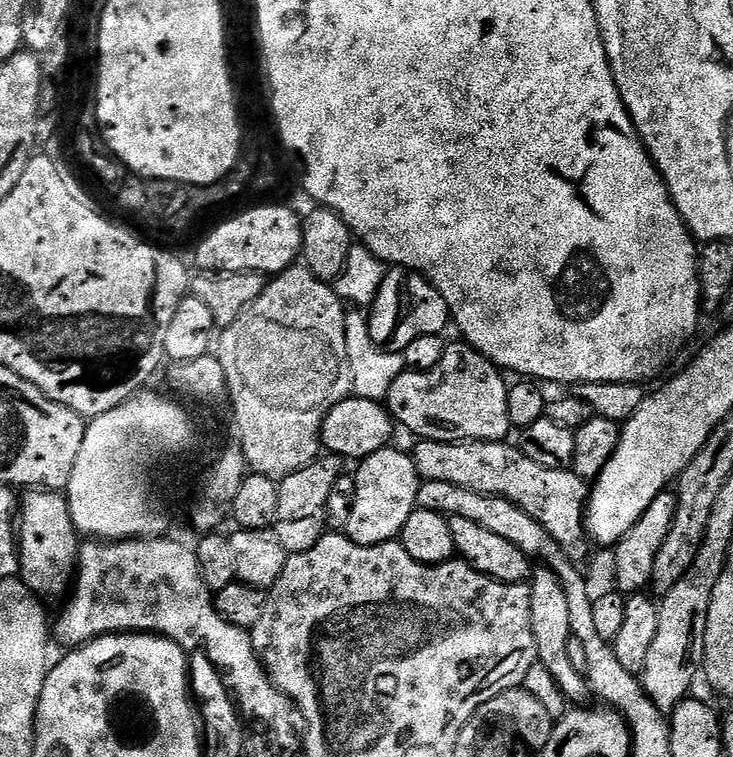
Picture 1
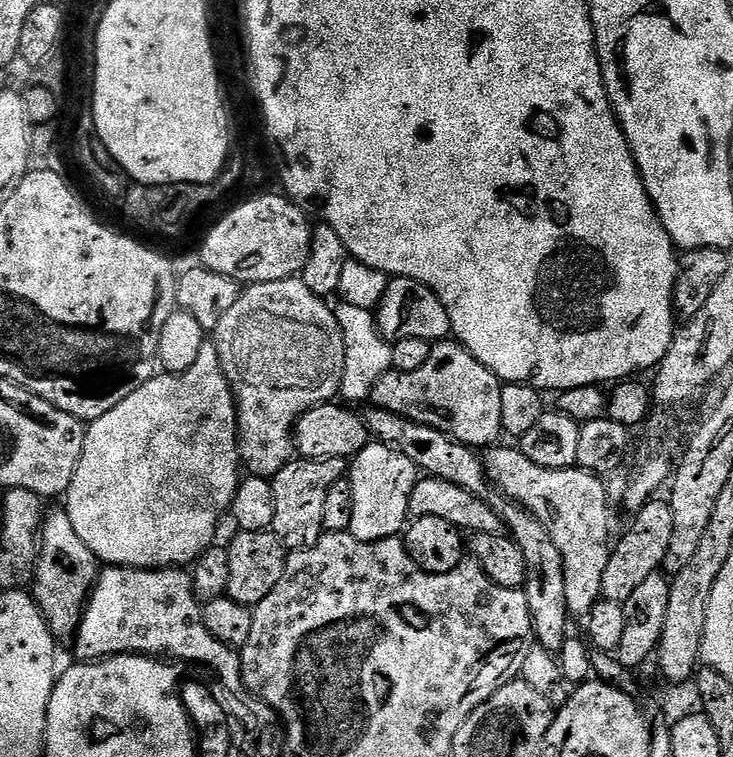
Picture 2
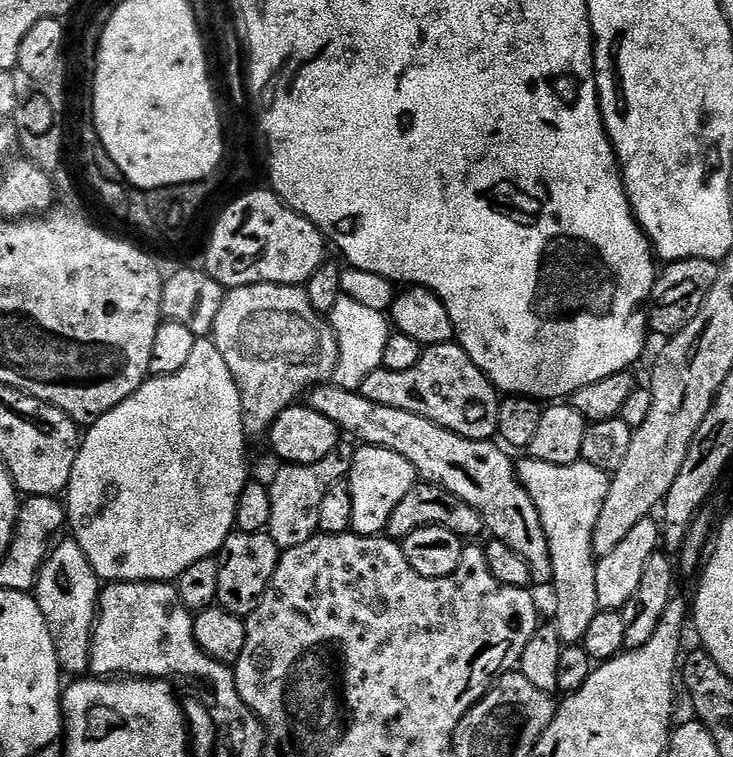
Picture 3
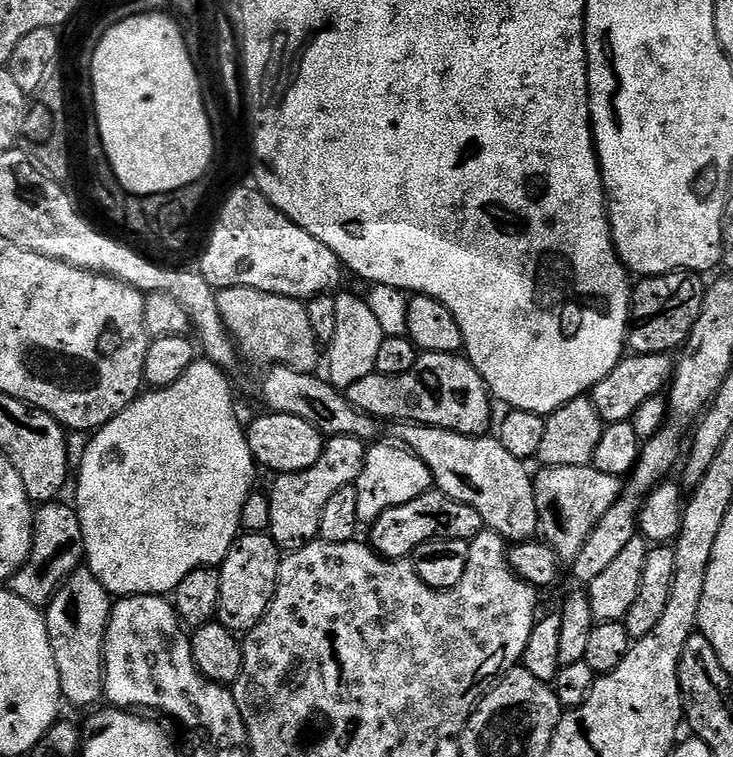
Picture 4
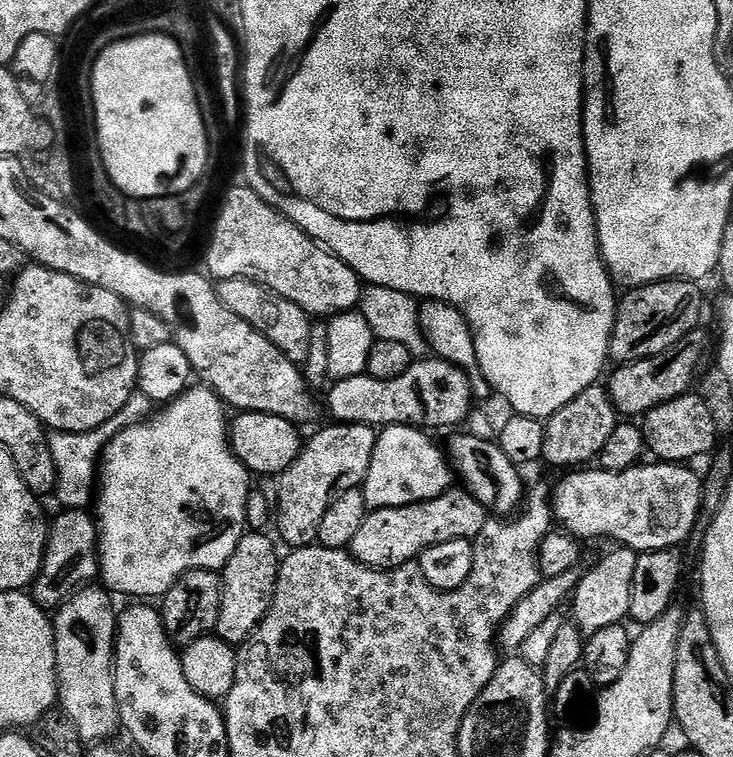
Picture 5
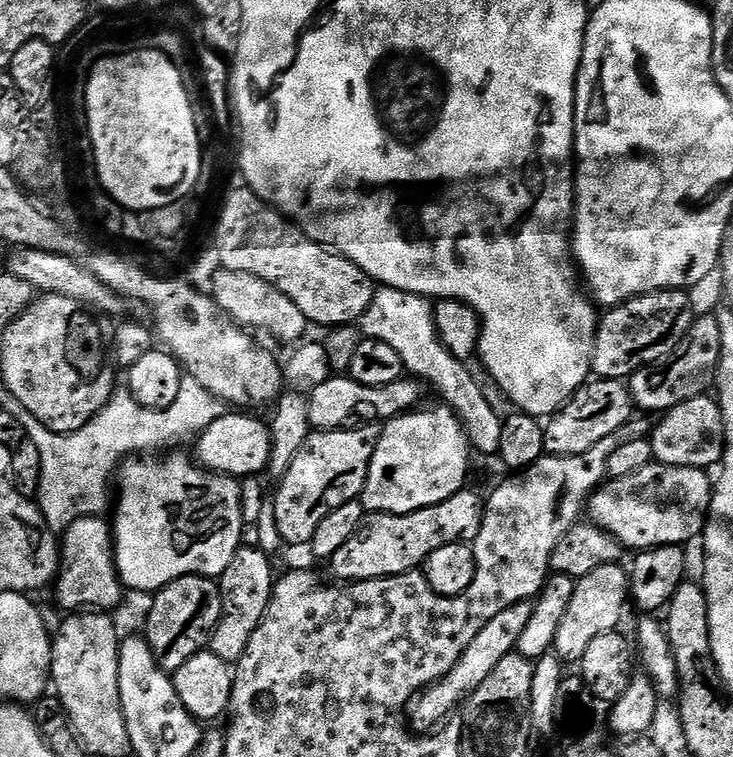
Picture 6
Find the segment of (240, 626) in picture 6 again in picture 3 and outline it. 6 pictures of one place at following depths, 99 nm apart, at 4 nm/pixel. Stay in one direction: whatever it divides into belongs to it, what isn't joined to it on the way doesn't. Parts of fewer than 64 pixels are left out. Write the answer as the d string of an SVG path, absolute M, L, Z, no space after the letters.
M233 530L218 553L218 594L216 604L230 614L247 618L260 604L262 594L270 586L278 570L282 549L267 531L241 532Z

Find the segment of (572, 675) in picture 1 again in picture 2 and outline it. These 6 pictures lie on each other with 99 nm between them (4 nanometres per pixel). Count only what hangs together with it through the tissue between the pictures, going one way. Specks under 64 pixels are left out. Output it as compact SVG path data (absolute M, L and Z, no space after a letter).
M504 502L504 505L499 505L498 511L507 535L512 537L512 541L522 552L522 558L526 558L528 580L523 590L526 594L526 602L530 606L535 643L541 648L559 653L564 641L570 636L568 632L570 617L566 606L566 572L562 554L558 546L554 546L554 538L550 538L546 526L542 526L542 522L538 522L538 518L534 518L534 514L527 512L521 504Z

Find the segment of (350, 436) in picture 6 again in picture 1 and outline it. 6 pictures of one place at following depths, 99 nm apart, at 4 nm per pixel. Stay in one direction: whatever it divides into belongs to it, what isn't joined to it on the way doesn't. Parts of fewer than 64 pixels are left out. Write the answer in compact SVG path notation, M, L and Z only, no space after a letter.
M321 454L279 481L278 518L274 530L288 553L310 550L310 546L317 544L329 531L326 502L330 498L330 490L334 490L334 482L338 482L345 471L344 467L346 464L341 457Z

